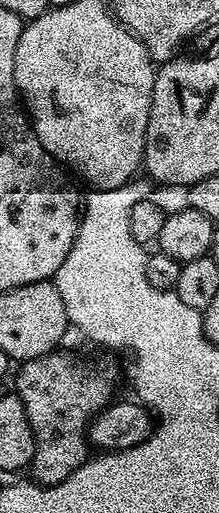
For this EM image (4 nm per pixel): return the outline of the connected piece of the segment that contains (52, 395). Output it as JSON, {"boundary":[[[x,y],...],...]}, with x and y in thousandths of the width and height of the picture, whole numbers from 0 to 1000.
{"boundary":[[[233,688],[201,696],[114,702],[82,723],[82,780],[128,805],[128,821],[155,846],[155,899],[146,904],[151,940],[233,949],[292,938],[370,903],[402,893],[402,842],[429,811],[511,784],[502,768],[521,762],[521,747],[484,723],[438,723],[411,715],[370,715],[320,692]]]}

